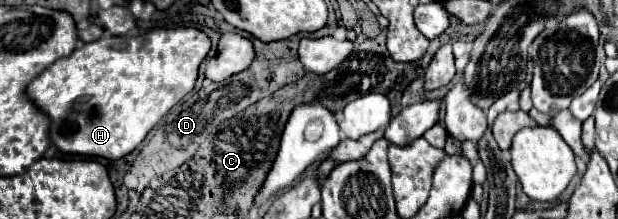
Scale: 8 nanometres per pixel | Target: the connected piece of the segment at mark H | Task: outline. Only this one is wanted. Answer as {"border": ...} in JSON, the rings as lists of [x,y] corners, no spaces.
{"border":[[[194,26],[176,28],[152,28],[138,36],[102,36],[96,42],[82,44],[70,56],[60,58],[56,64],[46,68],[36,82],[28,86],[28,96],[32,102],[50,114],[52,144],[66,154],[102,156],[108,160],[118,160],[130,154],[146,134],[160,122],[164,114],[170,112],[188,92],[192,92],[200,62],[210,52],[210,38]]]}

